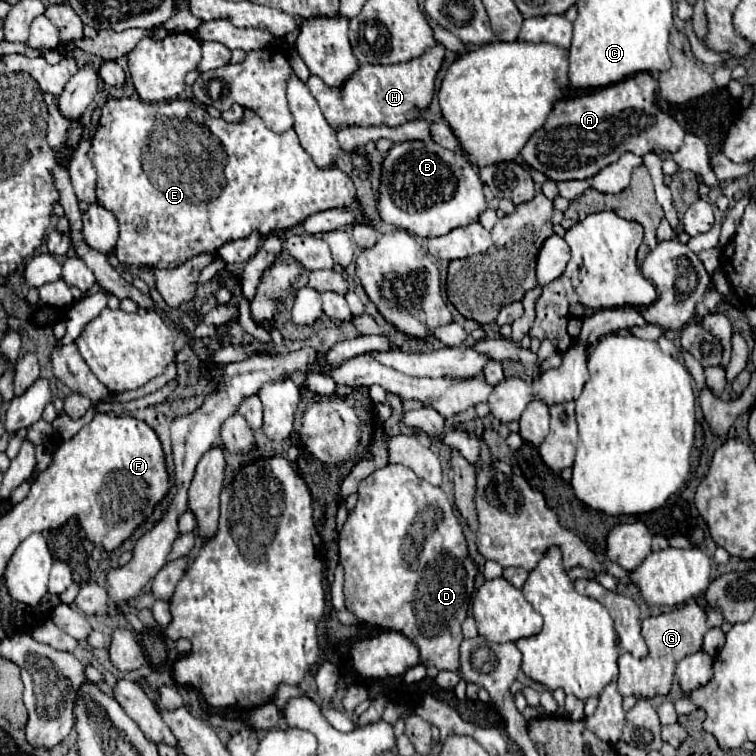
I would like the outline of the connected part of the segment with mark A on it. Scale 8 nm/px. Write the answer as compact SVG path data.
M642 71L620 83L596 89L588 95L574 97L574 99L560 99L554 103L546 123L528 139L528 143L524 145L520 155L532 169L542 171L548 179L570 181L570 179L594 177L600 169L614 163L626 151L636 153L636 155L646 155L650 151L676 153L682 147L684 129L674 123L674 117L670 117L658 109L658 105L654 103L656 87L658 87L658 81L650 73Z

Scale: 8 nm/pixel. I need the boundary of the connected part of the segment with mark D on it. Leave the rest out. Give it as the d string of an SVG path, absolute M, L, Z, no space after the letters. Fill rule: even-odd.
M386 465L376 469L358 487L358 503L340 531L338 547L346 575L346 607L364 623L394 629L412 639L420 649L422 665L456 671L456 651L464 639L460 625L466 619L474 593L476 563L468 557L462 525L454 515L446 493L420 479L404 465Z

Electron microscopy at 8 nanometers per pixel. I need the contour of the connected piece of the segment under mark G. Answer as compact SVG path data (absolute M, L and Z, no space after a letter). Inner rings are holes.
M686 603L680 609L662 613L658 617L648 617L642 621L642 637L646 639L646 645L650 653L644 659L634 659L632 655L620 655L618 667L620 667L620 677L618 677L618 691L622 695L634 695L634 697L644 697L644 699L654 699L654 697L664 697L668 695L672 681L674 681L674 671L676 663L684 659L686 655L692 655L702 649L702 639L708 631L706 625L706 613L698 603Z

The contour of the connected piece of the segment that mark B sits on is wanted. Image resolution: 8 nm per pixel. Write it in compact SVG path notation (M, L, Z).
M434 141L396 143L382 163L380 181L380 217L418 237L446 235L456 227L478 221L480 213L486 209L478 171L464 155L448 151Z

